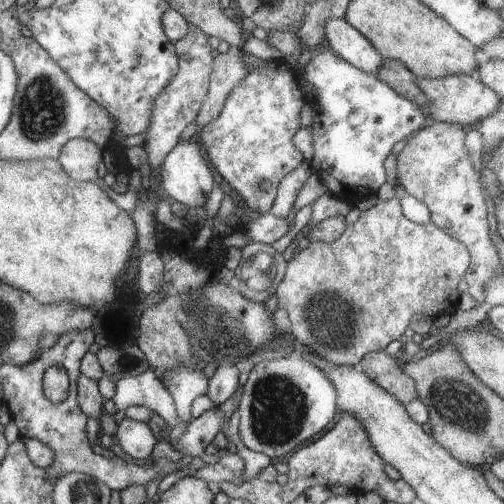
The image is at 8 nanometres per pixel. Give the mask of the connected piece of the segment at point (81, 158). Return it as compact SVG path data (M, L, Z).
M72 139L57 159L72 179L98 182L96 172L102 162L102 148L93 140Z

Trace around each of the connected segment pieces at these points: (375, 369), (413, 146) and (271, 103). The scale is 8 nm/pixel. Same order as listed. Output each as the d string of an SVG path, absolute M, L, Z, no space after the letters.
M385 350L364 355L358 368L391 392L401 403L408 404L419 396L415 380Z
M432 123L428 128L421 128L413 132L405 142L404 148L396 155L397 171L396 182L404 186L407 194L423 202L431 212L431 222L443 229L465 244L471 254L471 263L465 272L465 281L468 283L468 294L476 300L477 304L485 302L487 282L495 276L502 275L502 262L498 250L490 237L494 228L489 216L489 208L485 190L481 185L481 174L475 169L469 150L465 143L467 128L459 124Z
M244 54L244 56L246 56L246 62L252 64L250 72L231 88L218 118L198 130L196 138L204 147L208 162L213 164L216 172L242 196L246 210L264 214L270 213L280 180L288 172L296 170L304 160L292 138L302 126L300 124L300 110L304 106L305 94L302 94L294 72L288 68L288 62L267 59L259 66L259 58L248 54Z

